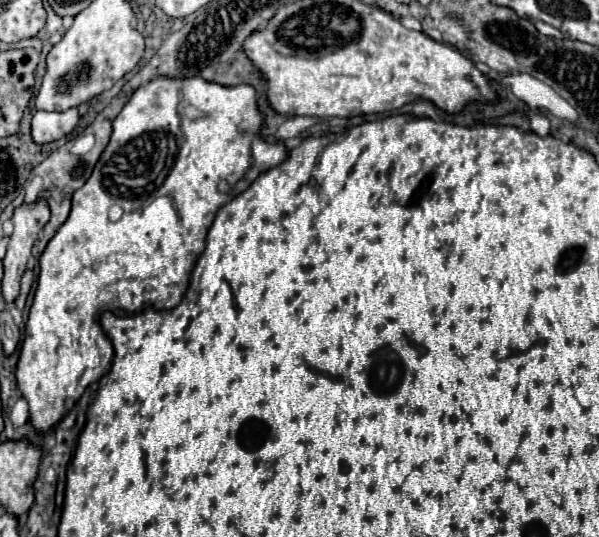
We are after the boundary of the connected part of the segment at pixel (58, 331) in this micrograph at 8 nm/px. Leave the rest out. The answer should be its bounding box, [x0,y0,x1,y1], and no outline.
[16,75,288,431]

